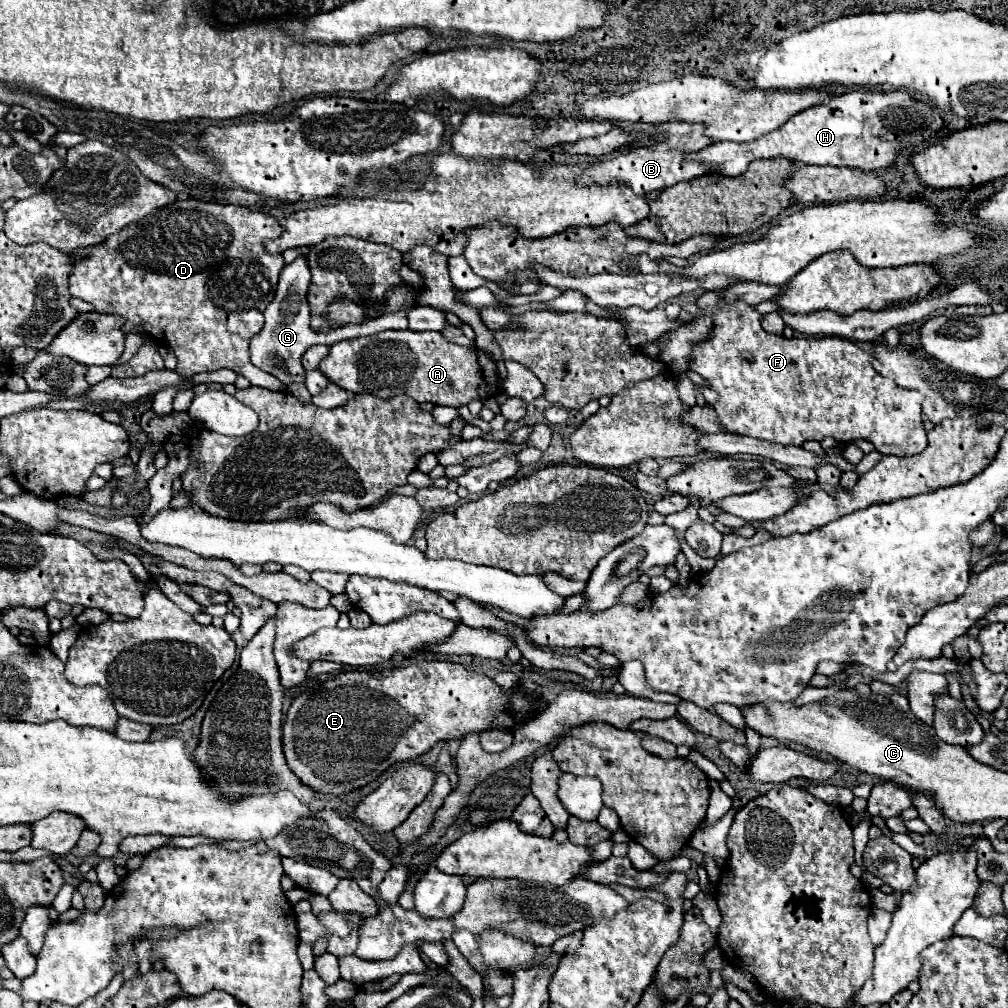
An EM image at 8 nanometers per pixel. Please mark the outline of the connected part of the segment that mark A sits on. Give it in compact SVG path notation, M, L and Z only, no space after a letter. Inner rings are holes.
M384 330L366 338L342 340L330 346L330 354L320 362L320 372L340 388L354 394L374 394L392 398L406 394L416 402L434 402L438 406L460 408L470 400L492 398L500 392L496 378L496 362L478 348L464 348L448 342L440 332ZM360 356L362 356L362 388L360 388Z

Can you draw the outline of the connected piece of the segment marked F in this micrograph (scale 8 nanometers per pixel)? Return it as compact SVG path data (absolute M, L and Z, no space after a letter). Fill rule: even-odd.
M748 304L720 308L720 312L716 312L712 338L692 350L692 364L688 364L688 370L710 380L710 388L720 394L714 410L718 412L722 428L732 434L796 446L802 446L806 440L820 442L826 436L838 442L864 438L872 442L880 454L892 456L912 456L926 448L926 430L922 428L920 418L924 396L916 390L900 388L892 380L880 376L872 368L874 356L870 352L846 338L784 338L768 334L762 330L760 318L756 308ZM744 354L752 354L752 362L746 362Z

